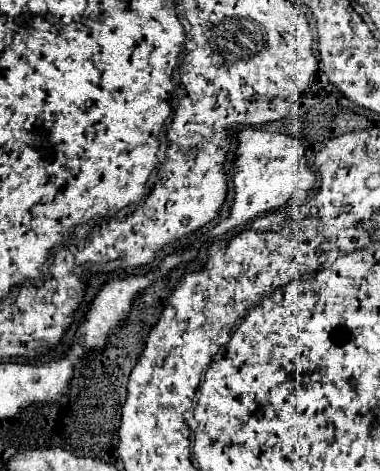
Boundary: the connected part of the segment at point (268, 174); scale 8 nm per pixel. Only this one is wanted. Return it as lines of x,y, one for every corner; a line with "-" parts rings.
247,127
237,131
237,149
233,167
235,167
233,171
235,197
229,217
203,234
200,239
214,239
231,231
239,223
259,217
261,213
275,211
277,207
283,207
293,195
297,197
301,195
301,199
305,199
315,183
315,175
311,173
311,169
307,169
305,147
289,135
271,133
265,129

